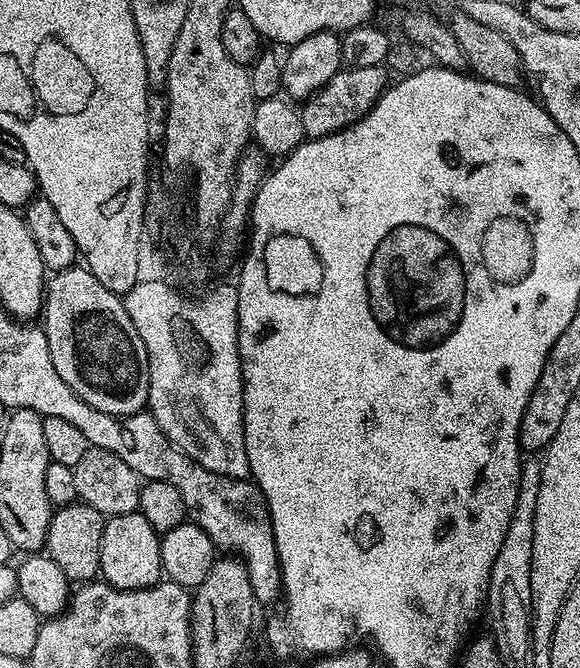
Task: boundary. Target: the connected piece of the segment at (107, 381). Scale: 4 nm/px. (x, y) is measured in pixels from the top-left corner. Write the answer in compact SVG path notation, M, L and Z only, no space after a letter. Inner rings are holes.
M73 266L51 273L44 293L42 327L50 346L50 358L54 358L54 370L58 370L62 382L66 382L82 402L90 402L90 406L102 410L102 414L121 418L145 411L150 390L146 346L142 346L134 322L130 322L130 314L126 314L123 299L106 290L87 266Z

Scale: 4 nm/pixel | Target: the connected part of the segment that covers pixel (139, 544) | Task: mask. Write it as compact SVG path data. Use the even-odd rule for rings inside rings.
M139 512L118 514L105 519L102 530L102 558L100 576L103 583L118 590L142 590L160 583L162 579L162 554L160 553L161 533L146 522Z

